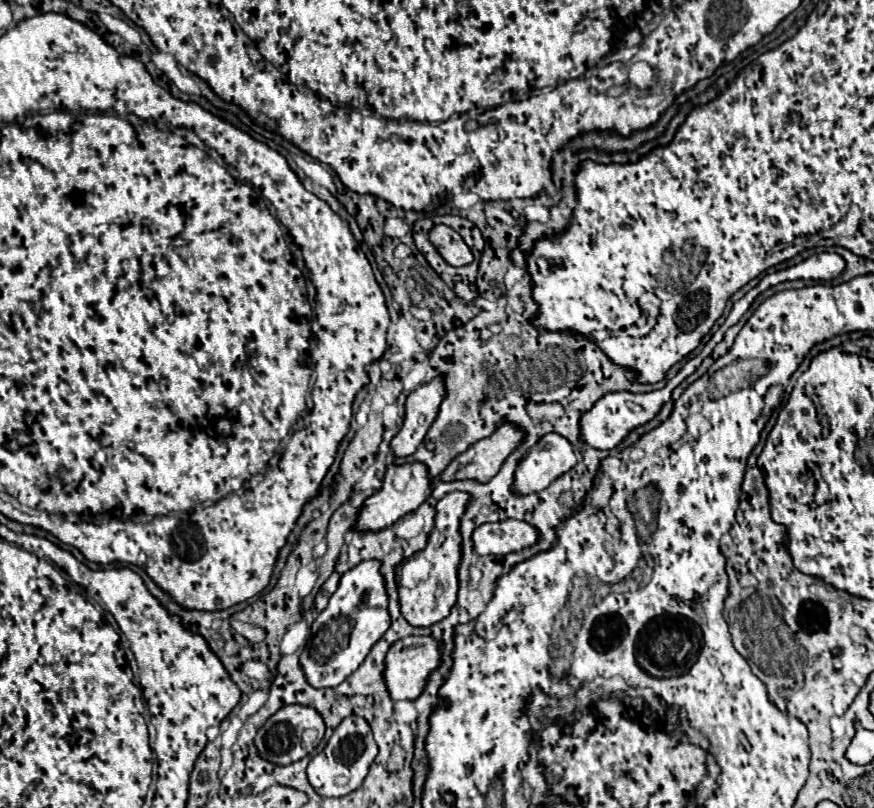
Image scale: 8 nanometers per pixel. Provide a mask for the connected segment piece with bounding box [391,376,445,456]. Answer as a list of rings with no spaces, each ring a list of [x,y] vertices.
[[[433,378],[409,394],[405,402],[405,422],[399,434],[393,438],[391,448],[395,456],[411,456],[425,438],[425,432],[437,418],[437,408],[445,398],[445,380]]]

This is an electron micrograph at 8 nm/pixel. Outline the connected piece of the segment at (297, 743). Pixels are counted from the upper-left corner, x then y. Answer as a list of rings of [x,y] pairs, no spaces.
[[[303,704],[285,706],[285,708],[281,708],[279,712],[275,712],[275,714],[257,730],[255,746],[257,746],[259,754],[261,754],[265,760],[273,762],[273,764],[285,766],[285,764],[297,762],[297,760],[301,760],[301,758],[307,756],[307,750],[303,748],[303,742],[301,742],[301,734],[303,734],[303,730],[307,730],[307,728],[325,730],[325,722],[323,722],[321,714],[319,714],[315,708],[309,708],[309,706],[303,706]]]

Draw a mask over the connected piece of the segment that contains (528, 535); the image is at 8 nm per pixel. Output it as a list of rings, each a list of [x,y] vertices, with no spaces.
[[[503,520],[493,524],[483,524],[473,532],[475,552],[505,556],[509,552],[521,552],[531,548],[539,540],[539,530],[529,522],[519,520]]]

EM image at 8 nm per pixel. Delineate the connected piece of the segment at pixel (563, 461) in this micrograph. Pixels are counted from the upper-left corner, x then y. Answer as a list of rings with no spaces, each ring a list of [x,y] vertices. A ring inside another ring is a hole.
[[[545,434],[529,454],[519,462],[515,472],[515,492],[531,494],[547,488],[561,474],[569,472],[579,462],[579,456],[563,436]]]

